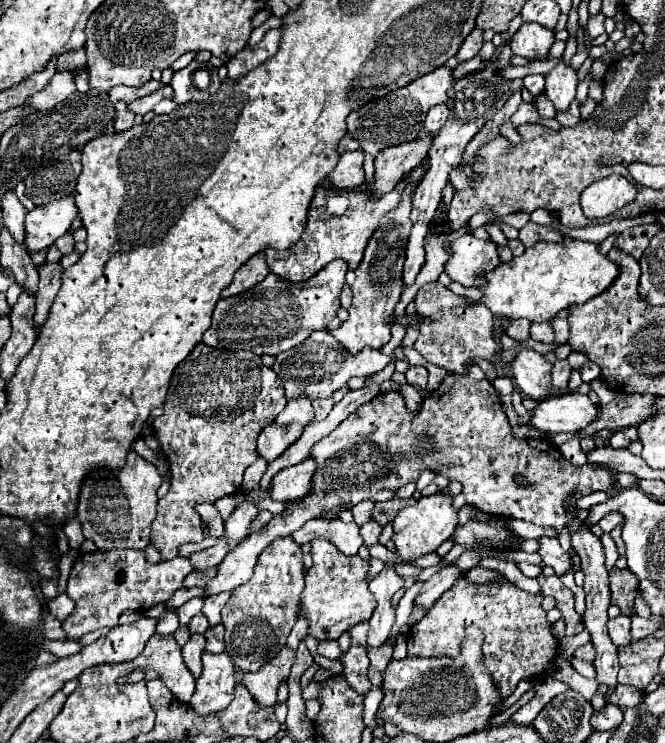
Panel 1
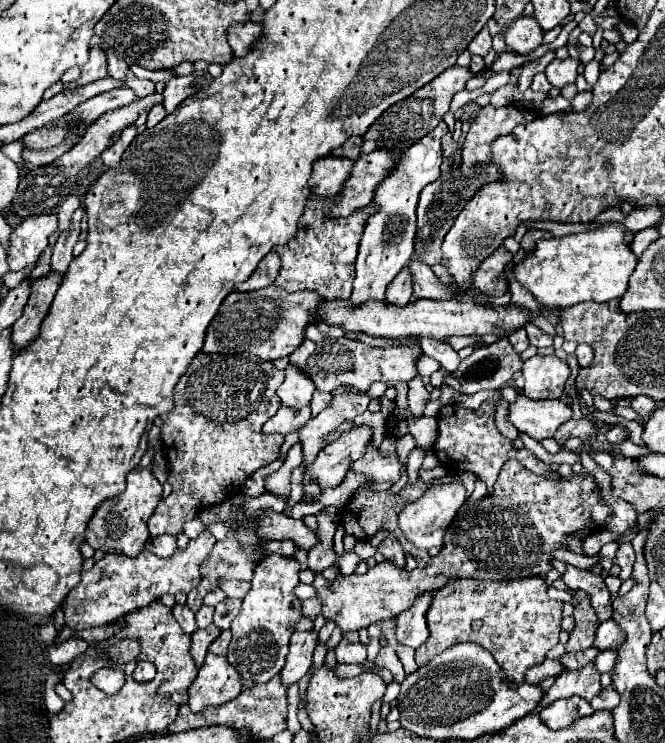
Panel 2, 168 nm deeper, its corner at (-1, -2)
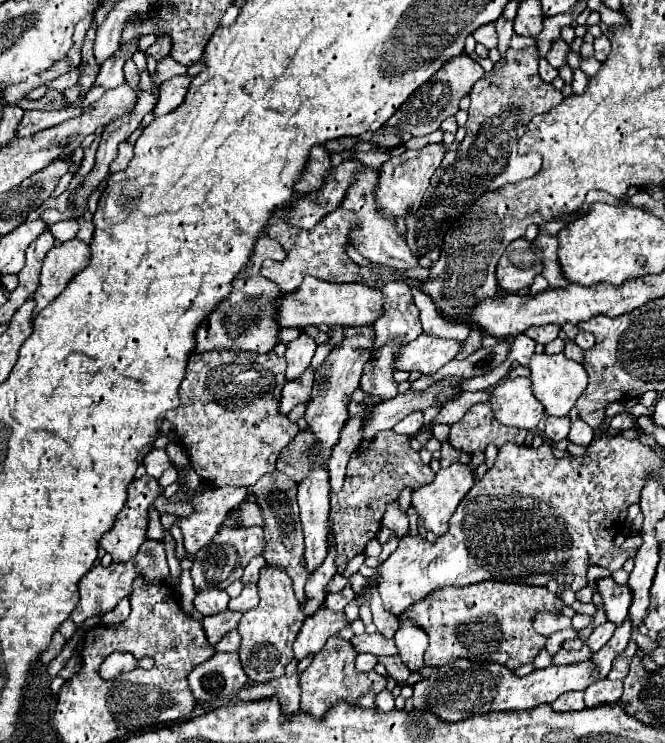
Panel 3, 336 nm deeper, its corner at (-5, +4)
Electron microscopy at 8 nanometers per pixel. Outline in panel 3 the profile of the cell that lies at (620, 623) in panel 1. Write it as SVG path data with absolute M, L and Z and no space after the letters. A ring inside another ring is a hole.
M605 621L603 625L595 627L595 631L591 633L591 637L587 639L589 649L591 649L591 651L599 651L599 649L601 649L609 639L611 639L613 631L615 631L615 625L613 625L611 621Z

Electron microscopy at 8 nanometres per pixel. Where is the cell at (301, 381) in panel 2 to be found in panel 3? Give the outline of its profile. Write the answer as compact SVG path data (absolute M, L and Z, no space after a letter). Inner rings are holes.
M301 333L299 339L291 341L287 345L287 353L285 353L285 359L287 359L287 381L293 381L293 379L299 379L307 367L311 365L311 359L315 355L315 341L311 337L307 337L305 333Z

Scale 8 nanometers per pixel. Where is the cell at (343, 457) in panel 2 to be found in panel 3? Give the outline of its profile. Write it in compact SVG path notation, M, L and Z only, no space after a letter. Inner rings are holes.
M461 379L437 381L427 391L403 393L403 395L397 395L393 399L379 403L379 405L373 405L369 415L363 419L363 425L361 425L363 437L361 437L361 443L357 447L357 455L363 453L363 449L367 449L367 445L371 445L371 437L375 437L375 433L385 431L385 429L393 429L393 425L399 423L401 419L405 419L411 411L417 411L417 409L423 411L429 405L437 405L437 401L445 403L447 397L453 397L455 393L459 393L457 389L453 389L453 385L459 381Z

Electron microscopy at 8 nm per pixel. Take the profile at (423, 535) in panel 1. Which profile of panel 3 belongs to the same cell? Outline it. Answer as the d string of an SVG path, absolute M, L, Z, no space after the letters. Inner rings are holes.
M455 463L447 469L439 469L429 485L415 489L411 505L415 507L419 519L423 519L425 531L435 533L437 537L447 533L451 515L473 485L471 467Z

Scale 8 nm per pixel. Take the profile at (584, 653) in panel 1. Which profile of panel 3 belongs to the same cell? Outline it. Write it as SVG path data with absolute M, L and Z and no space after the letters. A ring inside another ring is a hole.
M583 645L579 651L565 651L561 649L555 657L553 657L553 663L555 665L573 665L573 663L579 663L579 661L585 661L591 657L591 651L587 649L587 645Z

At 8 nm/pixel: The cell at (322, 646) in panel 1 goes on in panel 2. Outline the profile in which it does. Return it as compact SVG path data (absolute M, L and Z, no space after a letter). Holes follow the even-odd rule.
M345 637L335 647L339 663L365 663L367 661L367 647L361 643L349 643Z

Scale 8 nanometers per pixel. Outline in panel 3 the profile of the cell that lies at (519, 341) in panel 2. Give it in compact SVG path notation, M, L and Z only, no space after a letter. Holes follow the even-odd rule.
M521 333L513 339L511 351L509 351L509 361L519 361L521 365L527 365L533 351L535 351L535 341L531 341L531 337Z

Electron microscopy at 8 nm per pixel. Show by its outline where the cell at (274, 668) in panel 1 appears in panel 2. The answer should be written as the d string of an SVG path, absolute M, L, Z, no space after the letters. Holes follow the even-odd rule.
M295 631L291 635L287 663L281 671L281 677L283 677L285 685L297 683L309 671L309 667L313 663L313 651L315 651L317 639L319 639L317 631L307 631L307 633Z

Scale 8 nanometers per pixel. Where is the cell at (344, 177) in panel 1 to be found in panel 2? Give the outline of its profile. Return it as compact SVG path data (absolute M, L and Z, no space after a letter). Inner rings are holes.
M321 157L313 163L313 173L309 177L311 193L317 197L335 197L339 195L343 181L347 179L347 173L351 173L353 161L343 157Z

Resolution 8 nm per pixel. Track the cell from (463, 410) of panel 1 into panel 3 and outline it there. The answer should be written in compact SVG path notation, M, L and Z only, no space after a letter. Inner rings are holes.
M477 403L463 415L461 421L451 425L449 443L465 453L485 451L489 443L493 443L497 449L505 443L525 445L525 429L511 429L507 425L501 425L495 421L491 413L491 403Z

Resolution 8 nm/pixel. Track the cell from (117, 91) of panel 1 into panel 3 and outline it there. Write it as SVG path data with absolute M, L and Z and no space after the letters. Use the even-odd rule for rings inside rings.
M67 107L67 109L59 109L59 111L27 111L23 115L23 121L19 123L19 137L35 135L51 125L77 117L79 113L85 113L85 111L87 111L87 107Z

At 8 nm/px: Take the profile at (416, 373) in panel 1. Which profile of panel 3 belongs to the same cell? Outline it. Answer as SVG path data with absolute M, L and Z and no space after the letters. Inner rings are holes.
M423 411L419 413L409 413L403 421L399 421L393 431L395 433L401 433L401 435L415 435L417 431L421 431L423 427Z

